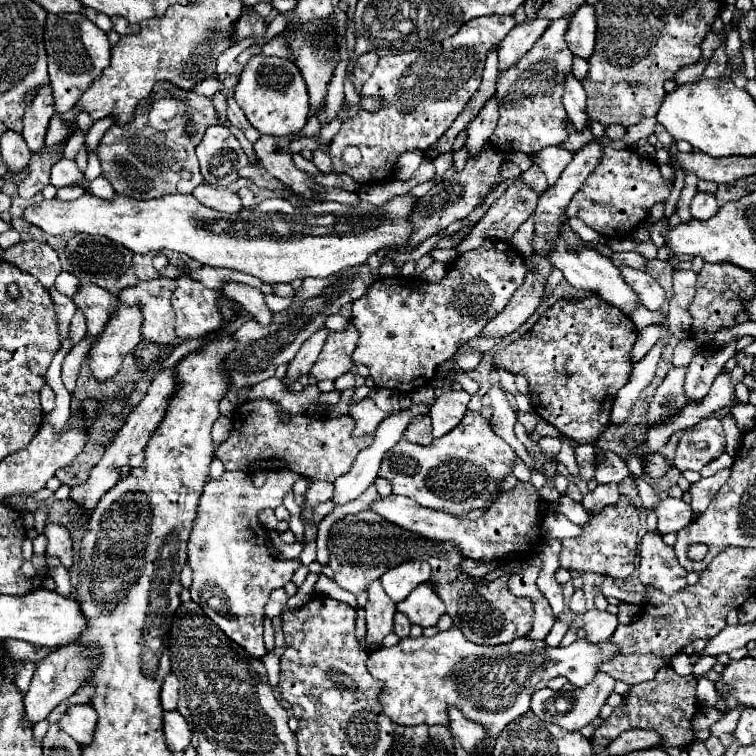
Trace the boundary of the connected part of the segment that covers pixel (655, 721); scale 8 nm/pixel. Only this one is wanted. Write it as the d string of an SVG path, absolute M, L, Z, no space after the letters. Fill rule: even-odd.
M663 667L661 671L657 671L655 679L633 685L629 689L629 693L623 695L623 705L615 707L613 713L595 729L593 741L595 741L595 751L603 751L605 745L615 739L617 735L621 735L623 731L629 729L649 729L649 731L657 731L661 735L663 745L667 747L687 747L693 739L693 727L691 727L691 719L685 715L685 709L689 705L699 705L697 697L695 697L695 689L697 689L697 679L693 675L677 675L673 667Z

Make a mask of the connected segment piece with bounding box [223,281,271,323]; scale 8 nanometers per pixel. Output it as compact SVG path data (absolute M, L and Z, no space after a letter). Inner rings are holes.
M229 281L229 283L223 285L223 293L225 293L229 299L241 303L243 309L245 309L249 315L253 315L255 321L259 321L259 323L271 321L271 311L269 311L269 307L265 305L263 293L261 293L259 289L253 289L253 287L249 287L249 285L245 285L245 283Z

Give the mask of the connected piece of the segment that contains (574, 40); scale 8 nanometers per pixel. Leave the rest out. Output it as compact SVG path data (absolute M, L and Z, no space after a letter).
M583 3L569 25L569 31L565 35L569 49L573 55L579 55L583 59L589 59L595 47L595 33L597 33L597 15L595 9L587 3Z

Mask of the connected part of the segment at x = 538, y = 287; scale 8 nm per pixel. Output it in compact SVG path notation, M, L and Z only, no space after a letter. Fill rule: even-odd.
M531 255L533 265L537 271L527 271L525 283L515 291L509 305L497 313L481 331L479 337L505 337L511 331L515 331L519 325L523 325L535 309L541 305L545 283L549 273L553 271L553 263L549 259L541 259L541 255Z

